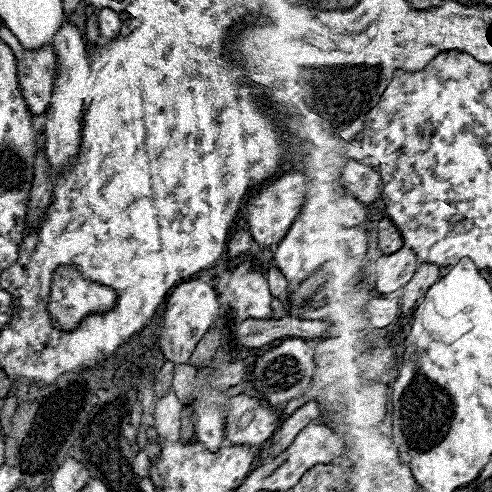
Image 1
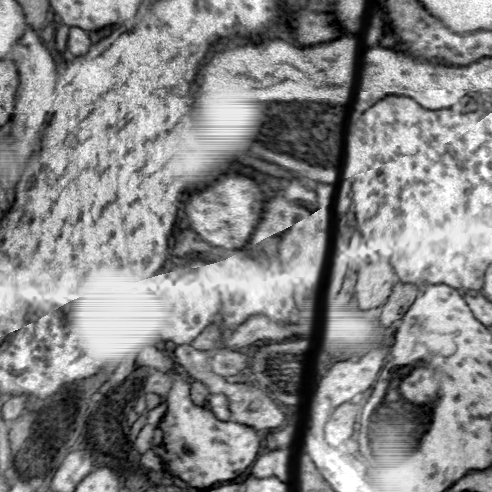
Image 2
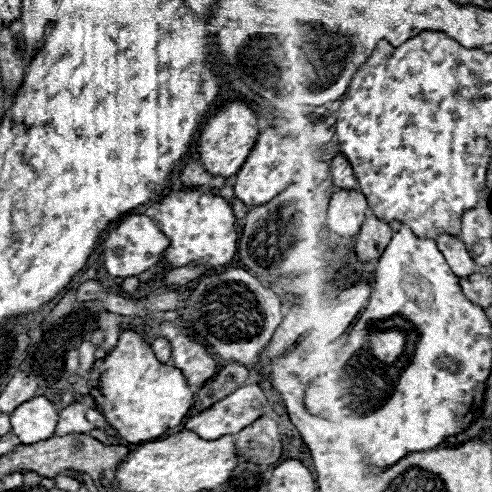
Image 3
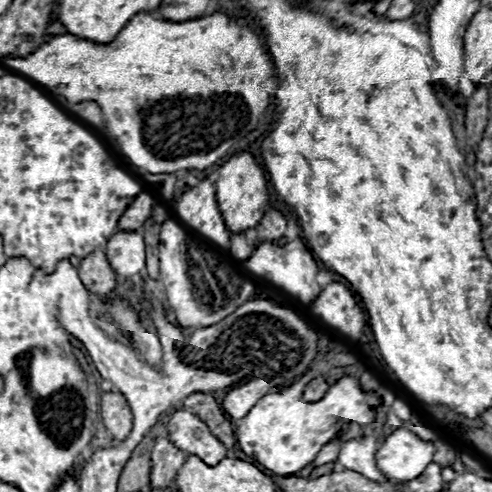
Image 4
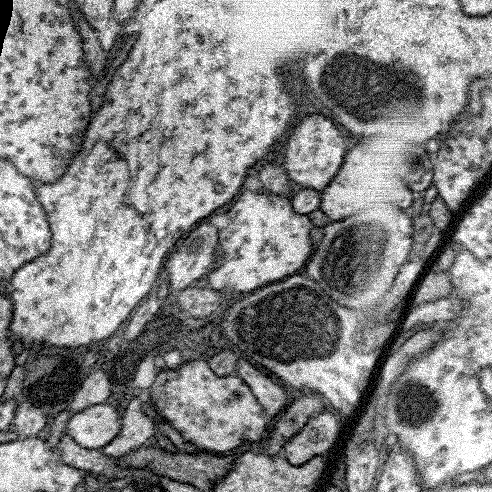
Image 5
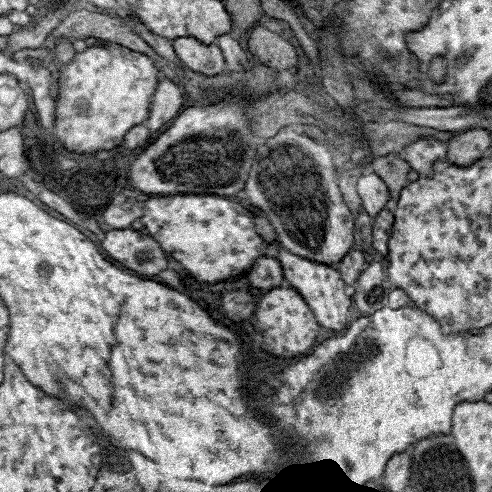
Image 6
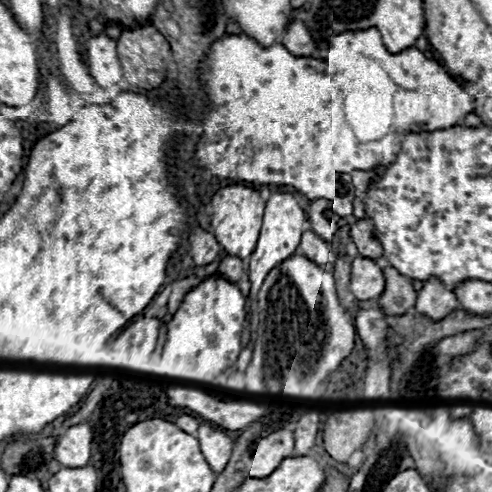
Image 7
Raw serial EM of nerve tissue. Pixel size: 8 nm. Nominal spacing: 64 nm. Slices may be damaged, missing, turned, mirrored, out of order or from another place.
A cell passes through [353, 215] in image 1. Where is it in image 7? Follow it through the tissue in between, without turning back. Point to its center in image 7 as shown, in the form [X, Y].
[318, 250]

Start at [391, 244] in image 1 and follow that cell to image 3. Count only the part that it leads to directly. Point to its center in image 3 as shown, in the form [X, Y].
[342, 174]

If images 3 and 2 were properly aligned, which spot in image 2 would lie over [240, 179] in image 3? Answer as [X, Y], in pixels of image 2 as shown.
[286, 237]

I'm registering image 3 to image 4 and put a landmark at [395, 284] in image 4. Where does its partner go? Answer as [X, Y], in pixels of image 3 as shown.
[70, 204]

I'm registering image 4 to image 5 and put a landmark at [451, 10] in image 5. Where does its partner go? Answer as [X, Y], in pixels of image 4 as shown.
[128, 40]

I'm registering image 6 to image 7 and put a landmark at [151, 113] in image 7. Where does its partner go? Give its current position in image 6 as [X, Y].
[237, 454]

